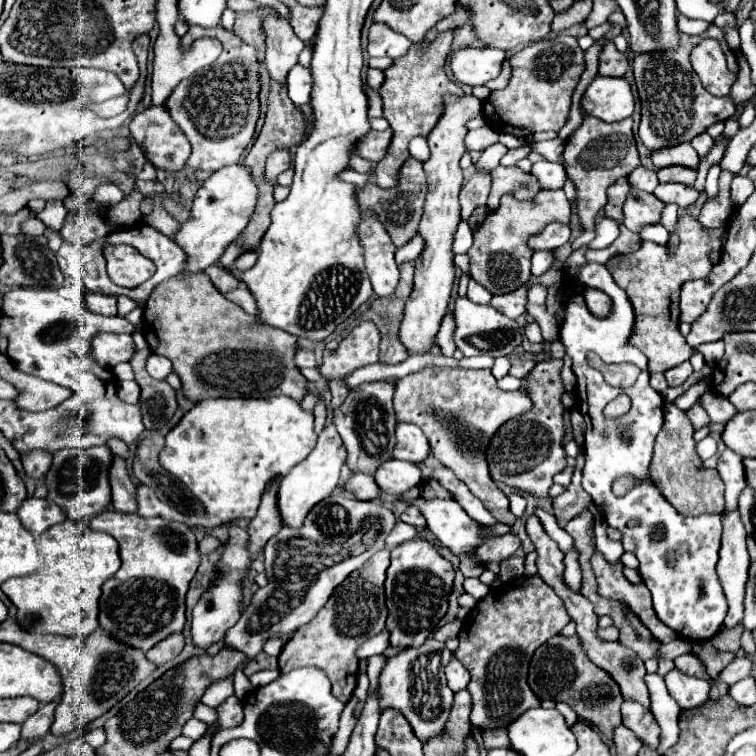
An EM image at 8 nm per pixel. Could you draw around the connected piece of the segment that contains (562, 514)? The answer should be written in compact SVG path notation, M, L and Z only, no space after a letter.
M577 466L573 472L573 482L567 486L567 490L561 496L553 498L553 508L559 526L565 526L579 512L587 510L589 504L591 504L591 496L587 496L587 492L583 492L581 488L581 466Z

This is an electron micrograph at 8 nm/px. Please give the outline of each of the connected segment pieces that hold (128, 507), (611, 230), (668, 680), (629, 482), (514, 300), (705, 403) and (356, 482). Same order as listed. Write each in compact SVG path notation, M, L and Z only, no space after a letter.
M119 456L113 458L109 480L111 480L111 490L113 490L115 510L119 510L119 512L137 512L137 500L135 500L137 484L131 480L123 458L119 458Z
M603 218L599 224L597 224L597 236L595 240L591 240L587 244L587 248L591 250L599 250L599 248L607 248L613 244L613 240L619 236L619 224L617 222L611 222L609 218Z
M673 668L665 676L665 684L667 684L669 694L675 698L675 702L683 710L701 706L709 698L709 690L711 690L711 682L699 680L699 678L691 678L691 676L679 672L677 668Z
M621 476L614 482L612 490L617 496L622 496L630 491L635 485L637 485L636 480L632 476Z
M525 284L523 288L517 288L515 292L509 292L509 294L503 294L503 296L493 296L491 306L495 310L503 312L509 318L519 318L521 314L525 314L527 292L529 292L529 286Z
M707 390L701 398L701 406L705 408L705 412L709 414L711 422L729 422L735 414L737 414L737 408L723 396L715 394L713 390Z
M353 474L353 478L345 486L347 492L353 492L359 500L377 500L381 496L381 488L377 488L375 478L367 474Z

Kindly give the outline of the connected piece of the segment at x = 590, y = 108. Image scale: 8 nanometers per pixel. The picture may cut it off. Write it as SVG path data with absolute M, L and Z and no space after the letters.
M595 76L587 86L581 106L587 114L597 116L605 122L619 122L633 114L635 102L631 86L625 78L603 78Z

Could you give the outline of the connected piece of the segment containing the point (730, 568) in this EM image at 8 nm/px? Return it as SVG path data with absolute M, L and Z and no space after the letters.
M731 510L723 516L723 538L719 550L717 574L721 586L725 590L729 612L725 618L725 628L733 628L743 620L743 598L745 598L745 582L749 570L749 552L745 546L745 528L739 520L739 512Z

